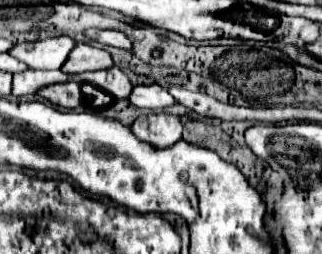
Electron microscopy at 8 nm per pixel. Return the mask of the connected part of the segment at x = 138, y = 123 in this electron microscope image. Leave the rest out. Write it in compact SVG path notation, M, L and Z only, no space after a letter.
M166 112L138 116L130 126L130 130L138 140L148 142L156 148L168 148L182 138L180 118Z

